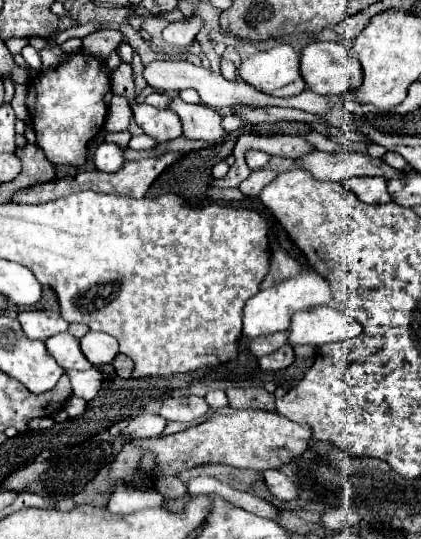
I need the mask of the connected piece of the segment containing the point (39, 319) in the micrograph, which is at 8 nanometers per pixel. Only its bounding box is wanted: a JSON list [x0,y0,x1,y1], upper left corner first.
[17,311,69,341]

